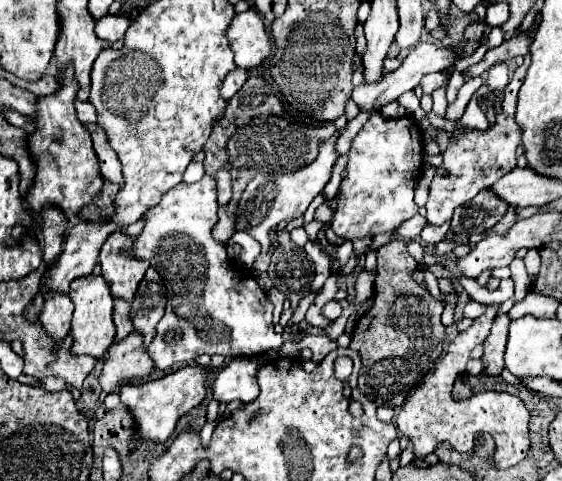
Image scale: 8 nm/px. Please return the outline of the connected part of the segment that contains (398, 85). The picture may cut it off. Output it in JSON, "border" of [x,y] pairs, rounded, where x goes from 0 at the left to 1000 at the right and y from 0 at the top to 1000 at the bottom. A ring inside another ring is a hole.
{"border":[[[827,87],[820,91],[817,104],[781,100],[781,96],[774,96],[774,91],[738,91],[738,96],[731,100],[731,108],[724,112],[724,121],[717,125],[717,133],[714,133],[703,150],[689,150],[689,154],[678,162],[674,175],[657,175],[657,179],[646,179],[646,175],[642,175],[642,179],[632,179],[628,191],[625,191],[625,204],[632,208],[632,216],[635,216],[642,229],[657,229],[657,225],[664,225],[664,220],[685,220],[689,212],[706,208],[714,195],[721,195],[721,191],[742,183],[746,166],[749,166],[756,154],[763,154],[763,150],[785,150],[785,146],[799,141],[802,129],[817,125],[817,112],[820,112],[824,100],[827,100]]]}

